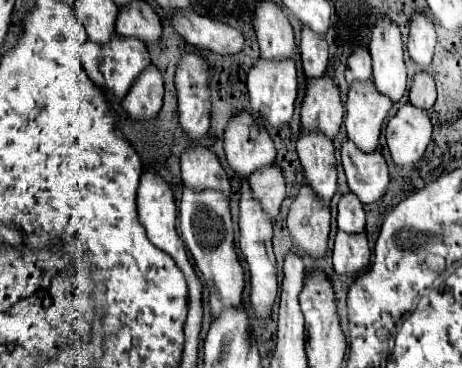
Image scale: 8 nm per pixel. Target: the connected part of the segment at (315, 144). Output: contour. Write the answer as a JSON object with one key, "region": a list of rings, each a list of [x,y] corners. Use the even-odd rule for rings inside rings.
{"region":[[[301,131],[297,139],[299,161],[305,169],[305,179],[323,201],[331,201],[337,189],[335,147],[329,137],[317,131]]]}

